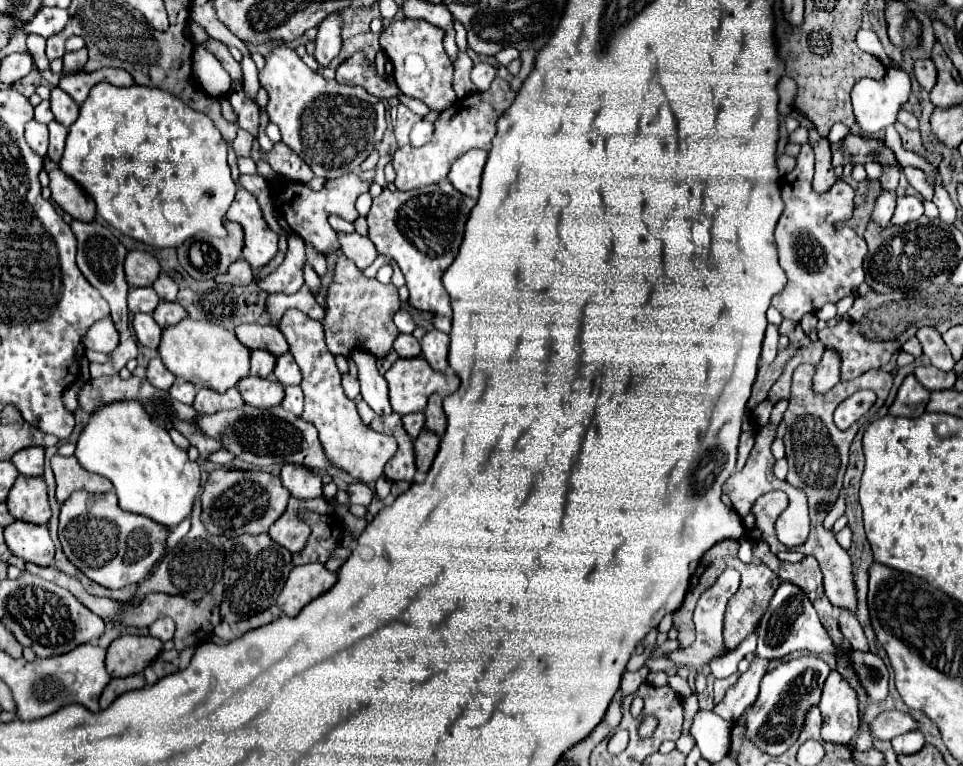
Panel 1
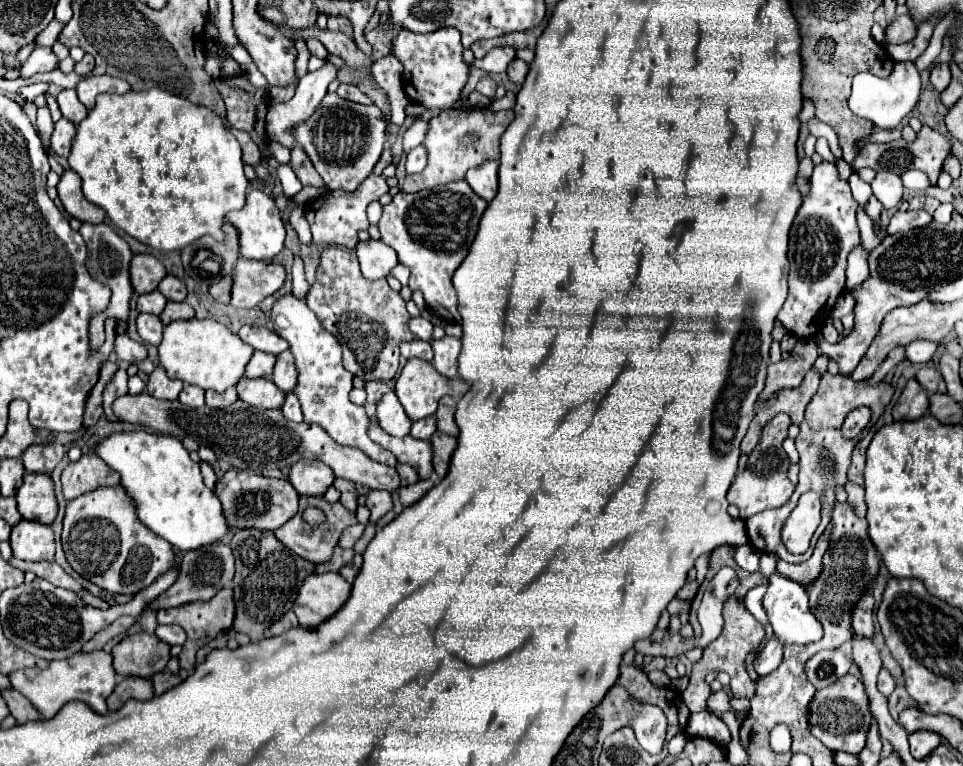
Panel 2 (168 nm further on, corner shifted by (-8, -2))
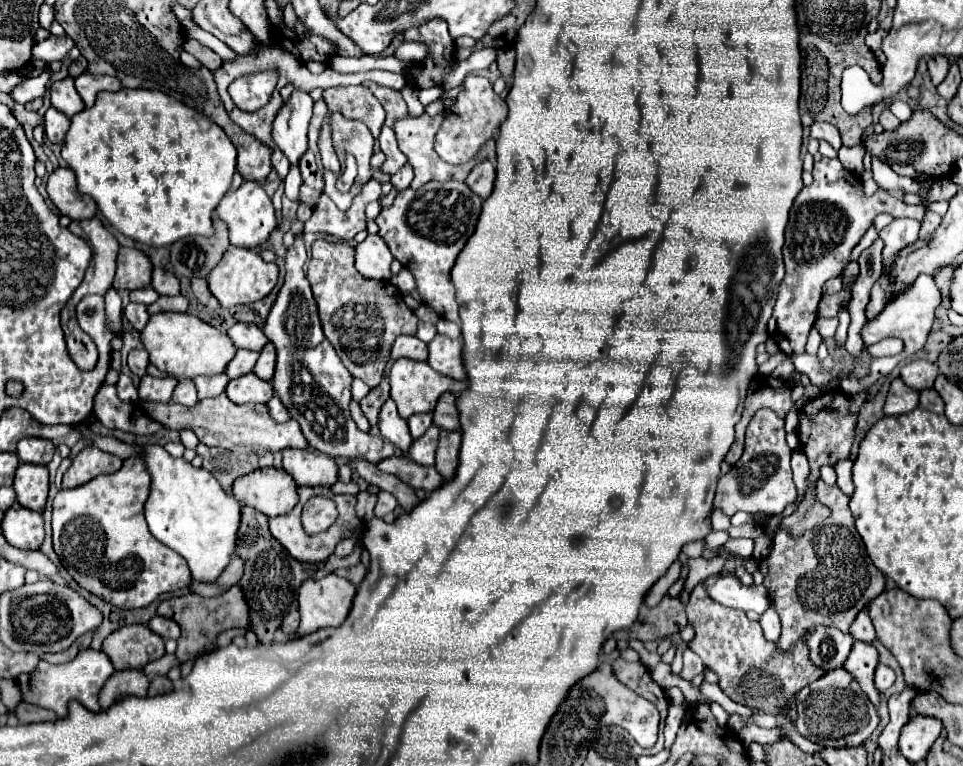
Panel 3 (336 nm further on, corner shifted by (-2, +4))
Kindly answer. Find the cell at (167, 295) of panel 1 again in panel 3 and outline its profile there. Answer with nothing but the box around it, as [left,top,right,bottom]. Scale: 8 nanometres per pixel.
[152,267,180,295]

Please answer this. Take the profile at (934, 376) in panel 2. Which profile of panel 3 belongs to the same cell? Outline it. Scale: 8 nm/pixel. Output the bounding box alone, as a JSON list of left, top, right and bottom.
[900,359,938,391]

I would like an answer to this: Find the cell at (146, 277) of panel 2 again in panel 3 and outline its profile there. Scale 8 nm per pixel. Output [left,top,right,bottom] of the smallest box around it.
[114,249,152,289]

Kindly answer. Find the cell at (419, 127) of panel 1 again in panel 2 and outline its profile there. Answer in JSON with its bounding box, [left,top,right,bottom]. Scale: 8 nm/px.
[406,145,426,175]

